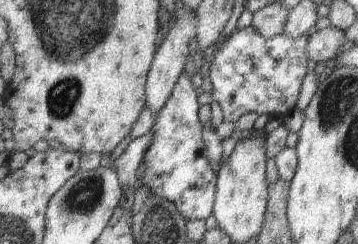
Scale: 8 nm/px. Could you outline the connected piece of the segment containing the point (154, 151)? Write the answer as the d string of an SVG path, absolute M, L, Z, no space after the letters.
M184 71L174 84L171 96L157 113L155 123L151 128L151 131L154 132L152 141L144 152L144 173L138 178L138 185L149 188L154 196L171 201L186 221L205 220L213 214L215 187L217 184L217 174L213 172L207 160L207 149L202 139L203 126L198 119L199 105L195 90L198 83L192 82L190 78L187 77Z

